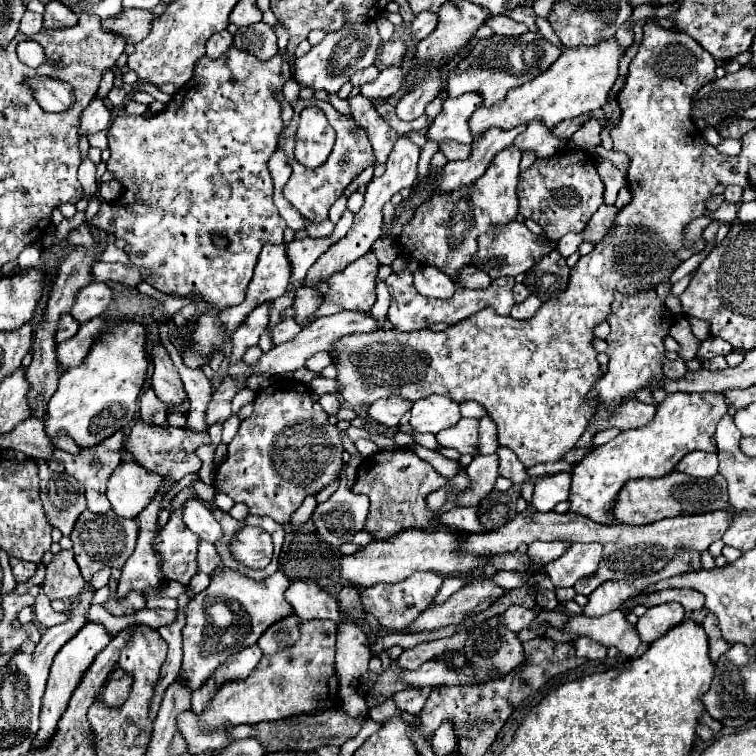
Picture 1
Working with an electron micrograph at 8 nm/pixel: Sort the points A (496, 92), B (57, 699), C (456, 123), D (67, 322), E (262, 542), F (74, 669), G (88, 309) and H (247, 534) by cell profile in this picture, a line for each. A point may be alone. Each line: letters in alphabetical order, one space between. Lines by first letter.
A
B F
C
D
E H
G

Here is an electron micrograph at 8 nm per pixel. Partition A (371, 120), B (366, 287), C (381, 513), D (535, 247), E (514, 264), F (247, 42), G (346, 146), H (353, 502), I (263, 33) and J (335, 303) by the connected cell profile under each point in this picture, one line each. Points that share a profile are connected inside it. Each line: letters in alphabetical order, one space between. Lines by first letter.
A
B J
C
D E
F I
G
H

